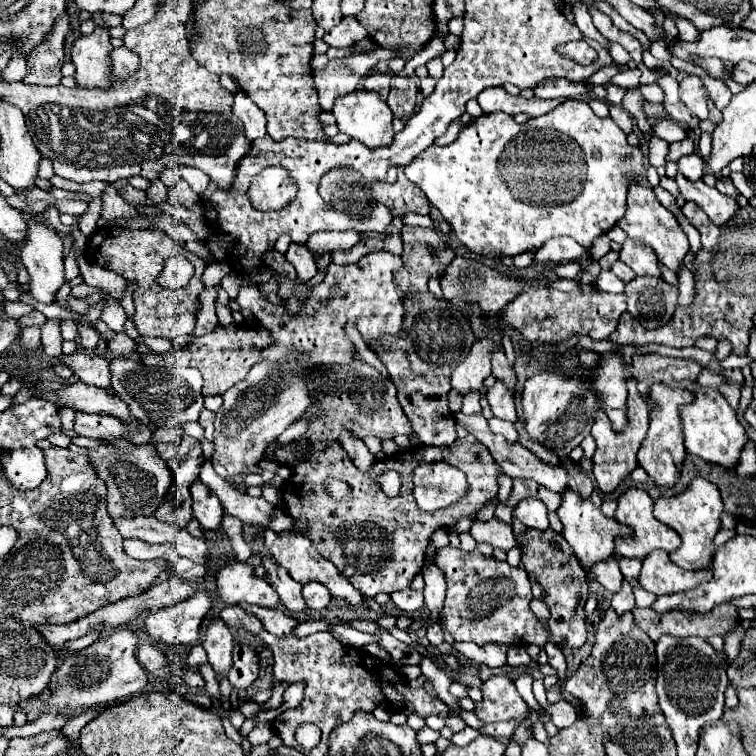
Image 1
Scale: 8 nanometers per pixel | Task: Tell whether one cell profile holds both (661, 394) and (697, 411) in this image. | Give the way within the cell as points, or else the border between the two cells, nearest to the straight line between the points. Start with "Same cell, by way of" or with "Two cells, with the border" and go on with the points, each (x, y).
Two cells, with the border (687, 453), (679, 411), (683, 405), (691, 404), (695, 400), (694, 390)

